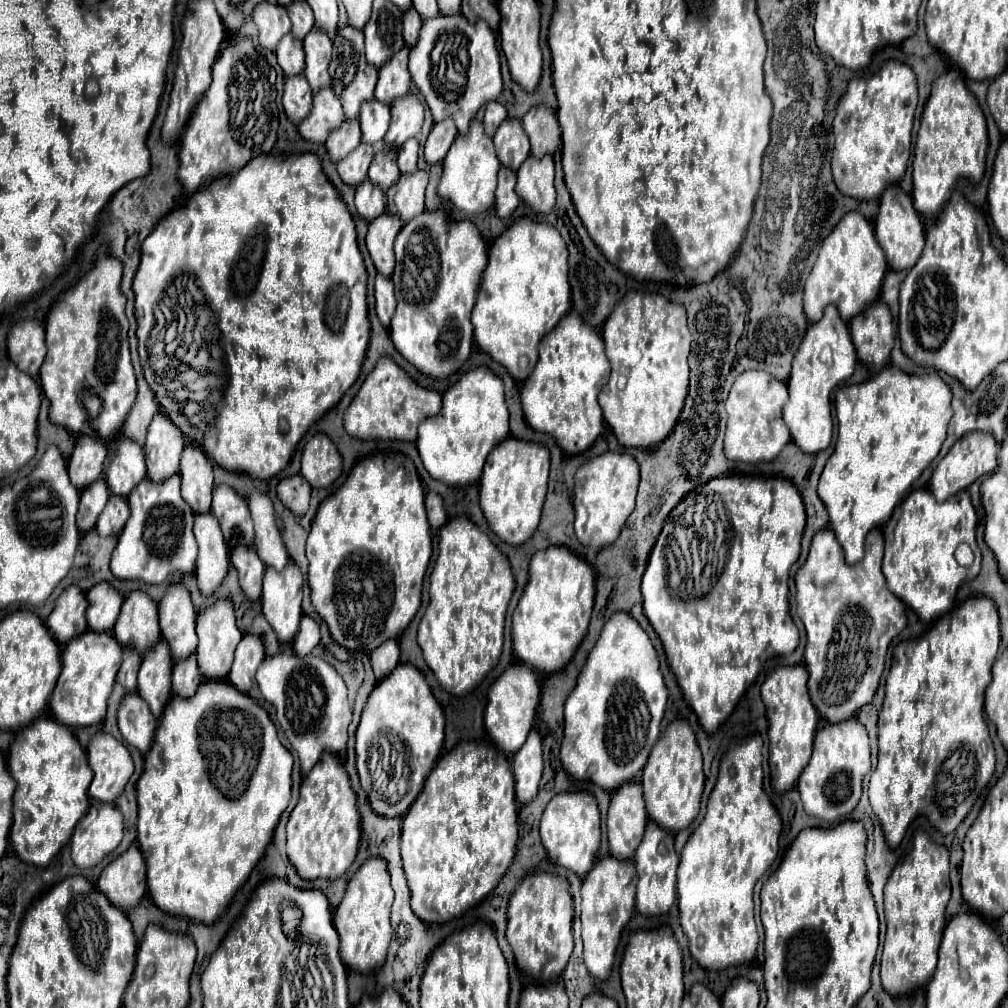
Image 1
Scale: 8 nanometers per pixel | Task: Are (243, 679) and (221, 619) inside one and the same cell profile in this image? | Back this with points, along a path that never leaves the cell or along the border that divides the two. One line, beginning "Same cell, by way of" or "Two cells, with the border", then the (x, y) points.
Two cells, with the border (227, 680), (227, 676), (229, 675), (233, 663), (234, 653), (236, 652), (238, 643), (240, 643), (240, 641), (242, 640), (243, 634)

